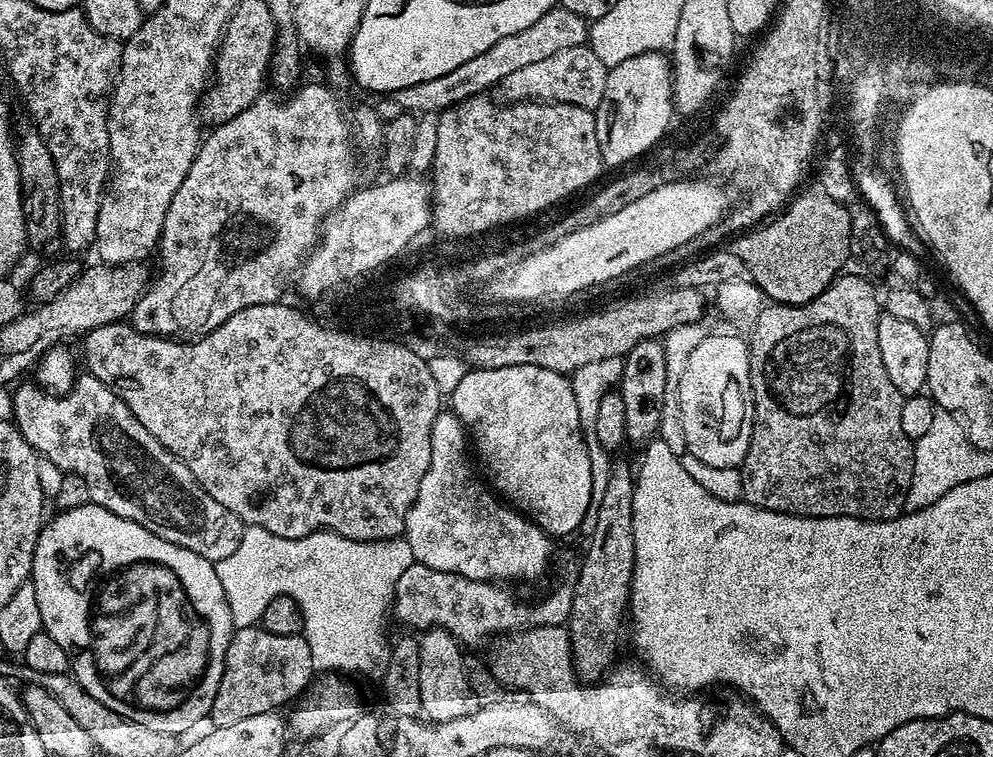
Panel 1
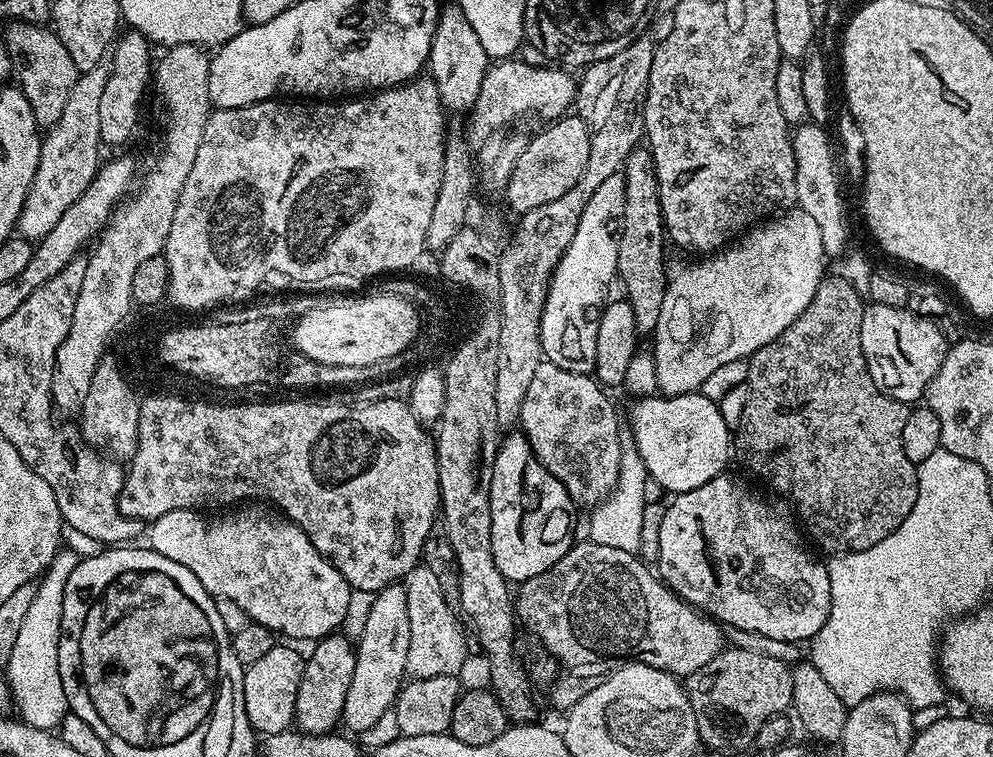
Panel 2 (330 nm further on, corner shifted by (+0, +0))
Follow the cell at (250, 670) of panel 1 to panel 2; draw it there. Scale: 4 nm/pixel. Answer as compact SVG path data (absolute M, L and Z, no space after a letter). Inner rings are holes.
M277 643L262 659L247 665L244 669L244 705L246 718L252 731L265 737L287 732L293 727L296 718L296 699L298 686L304 677L305 657L300 656L296 646ZM285 644L285 645L284 645ZM292 647L292 648L287 648Z

